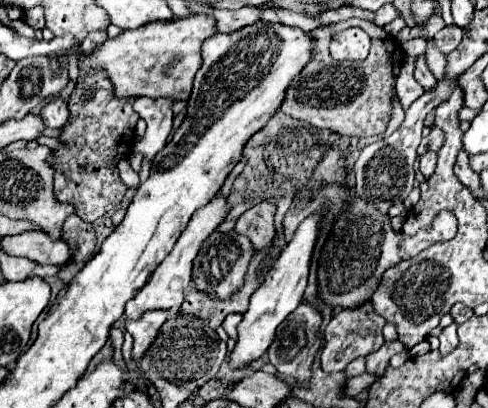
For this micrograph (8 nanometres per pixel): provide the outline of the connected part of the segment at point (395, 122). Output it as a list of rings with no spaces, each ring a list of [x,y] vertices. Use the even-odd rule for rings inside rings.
[[[395,99],[395,105],[393,105],[393,115],[391,115],[391,121],[389,121],[389,127],[385,129],[385,133],[383,133],[383,137],[389,137],[389,133],[393,133],[401,123],[403,123],[403,117],[405,117],[405,113],[403,113],[403,109],[401,109],[401,103]]]

